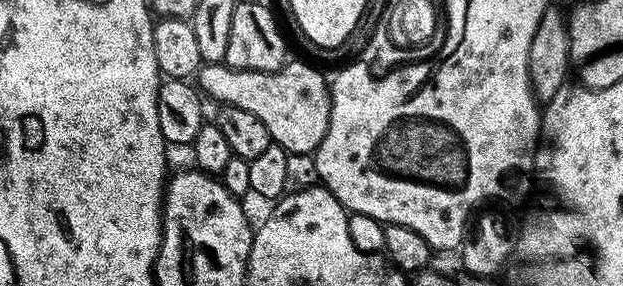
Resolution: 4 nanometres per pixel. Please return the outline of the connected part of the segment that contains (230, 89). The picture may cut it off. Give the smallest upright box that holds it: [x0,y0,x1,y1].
[196,61,330,154]

